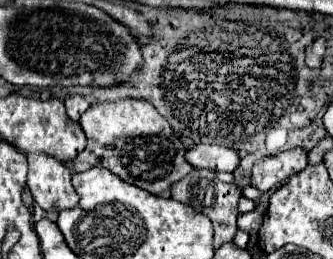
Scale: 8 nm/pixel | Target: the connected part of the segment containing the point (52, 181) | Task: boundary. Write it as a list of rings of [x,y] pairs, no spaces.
[[[30,153],[28,159],[28,187],[34,201],[44,211],[64,211],[78,203],[78,195],[70,183],[66,165],[46,153]]]

